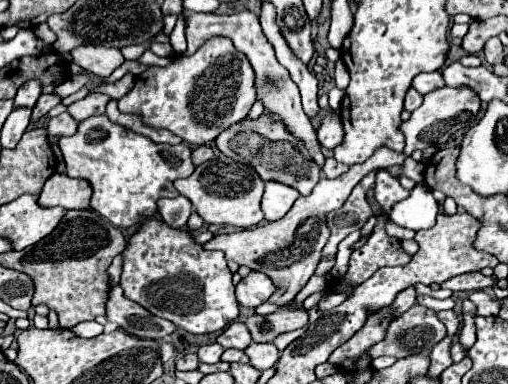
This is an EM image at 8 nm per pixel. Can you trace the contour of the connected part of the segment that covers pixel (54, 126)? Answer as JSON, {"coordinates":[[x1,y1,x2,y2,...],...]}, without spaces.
{"coordinates":[[62,113,62,115,58,115,58,117,54,117,54,119,50,119,48,121,48,125,46,125,46,131,48,131,48,145,50,145,50,149,54,151,54,155,56,155,56,159,60,161,60,151,56,151,56,145,54,145,54,137,60,137,60,135,74,135,76,133,76,121,68,115,68,113]]}

